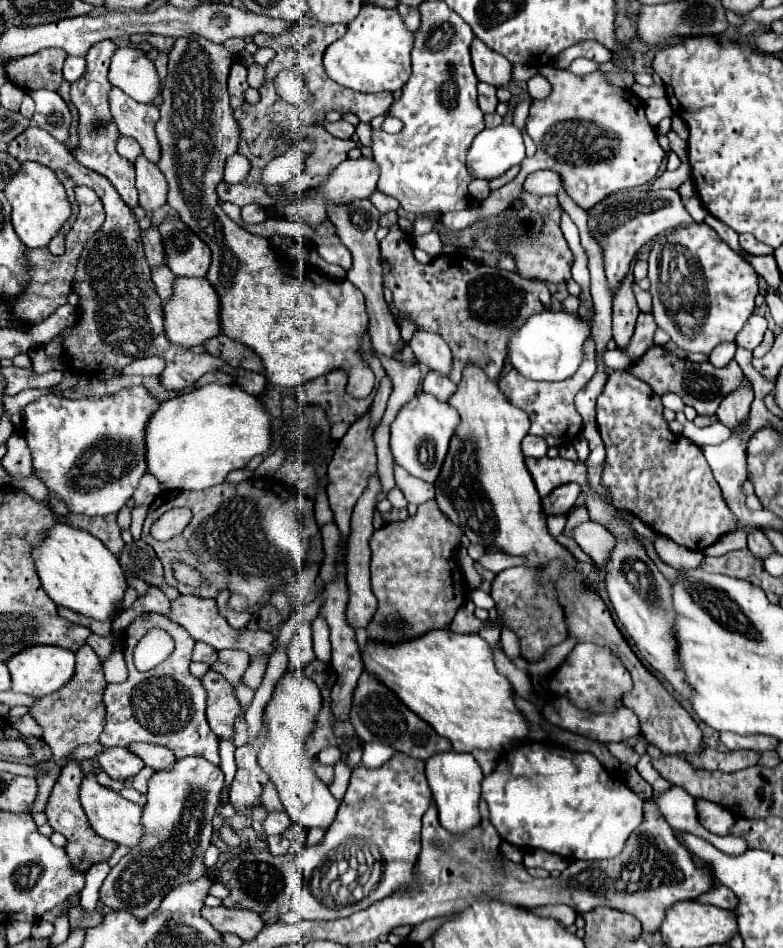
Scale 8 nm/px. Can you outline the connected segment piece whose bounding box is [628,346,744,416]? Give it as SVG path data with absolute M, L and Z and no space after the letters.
M664 346L648 348L648 352L640 360L636 360L628 372L650 384L656 394L664 396L668 392L674 392L684 400L684 404L692 406L698 414L706 414L706 416L716 414L722 396L732 392L744 378L736 360L730 360L724 368L716 368L710 362L690 362L686 358L678 358L672 352L668 352Z

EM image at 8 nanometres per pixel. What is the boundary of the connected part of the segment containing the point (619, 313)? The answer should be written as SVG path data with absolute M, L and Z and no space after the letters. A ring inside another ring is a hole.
M632 272L626 274L626 280L622 286L618 286L616 296L614 296L614 310L612 310L612 332L614 332L614 342L618 346L626 346L632 332L636 318L640 314L640 308L636 306L636 298L632 292L634 286L634 276Z

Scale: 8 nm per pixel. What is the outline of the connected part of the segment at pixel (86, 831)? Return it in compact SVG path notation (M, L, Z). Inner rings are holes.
M70 762L66 764L66 768L62 770L50 798L48 798L48 804L46 804L46 816L48 816L48 824L54 828L54 832L60 832L68 838L68 846L66 846L66 854L72 862L72 868L74 870L80 870L80 872L88 872L90 866L94 866L96 862L104 862L110 858L110 854L114 852L116 844L114 842L108 842L100 836L96 836L96 832L90 828L88 824L88 818L80 806L80 800L78 800L78 786L80 786L80 780L82 780L82 770L76 762Z

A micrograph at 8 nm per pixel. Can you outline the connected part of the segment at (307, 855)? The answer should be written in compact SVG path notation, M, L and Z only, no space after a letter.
M396 752L390 758L390 762L386 762L382 768L376 768L376 770L368 770L364 766L354 768L350 786L344 794L344 800L340 804L340 810L332 828L326 832L320 844L304 846L296 856L296 864L300 866L304 874L304 886L308 888L312 874L324 872L324 866L328 864L328 856L332 850L336 850L344 840L360 838L366 842L374 842L378 846L378 852L382 854L384 870L378 886L364 900L342 910L328 910L324 906L322 920L336 920L342 916L350 916L352 912L364 910L370 904L390 896L394 890L400 890L402 886L408 886L408 882L412 882L412 868L414 868L416 856L420 854L420 828L422 828L420 820L428 810L430 800L432 800L432 792L426 782L424 764L412 756Z

